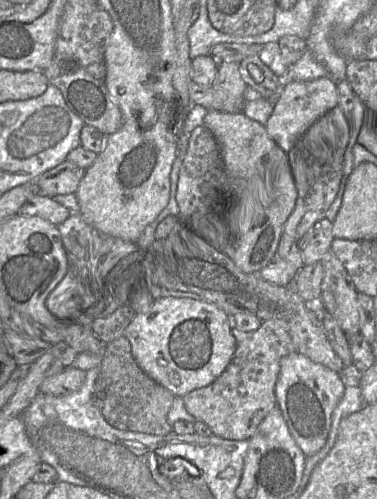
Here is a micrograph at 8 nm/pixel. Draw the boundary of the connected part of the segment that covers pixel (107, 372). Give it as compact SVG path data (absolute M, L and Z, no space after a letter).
M119 335L107 343L100 364L100 373L95 382L93 403L112 427L125 431L165 435L173 430L167 421L167 414L174 397L168 389L140 368L125 335Z

